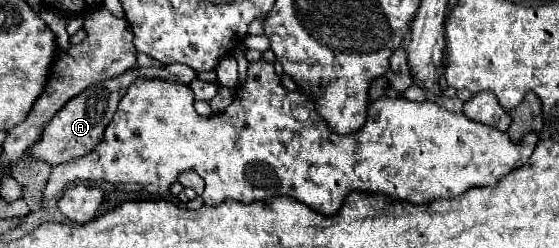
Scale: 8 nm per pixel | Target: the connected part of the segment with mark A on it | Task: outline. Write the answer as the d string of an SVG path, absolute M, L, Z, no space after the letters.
M163 65L163 67L147 67L147 69L131 69L125 71L123 75L105 79L103 83L95 83L91 85L87 91L83 91L83 95L77 95L75 99L71 99L71 103L67 103L59 115L55 115L55 119L51 119L51 123L45 127L39 143L31 145L29 153L33 159L39 161L47 161L51 165L87 155L89 151L95 149L95 145L101 141L103 131L107 127L107 123L111 121L113 113L117 111L117 105L121 101L121 97L125 95L127 87L137 81L137 79L167 79L167 81L177 81L177 83L191 83L195 79L195 71L187 65Z

